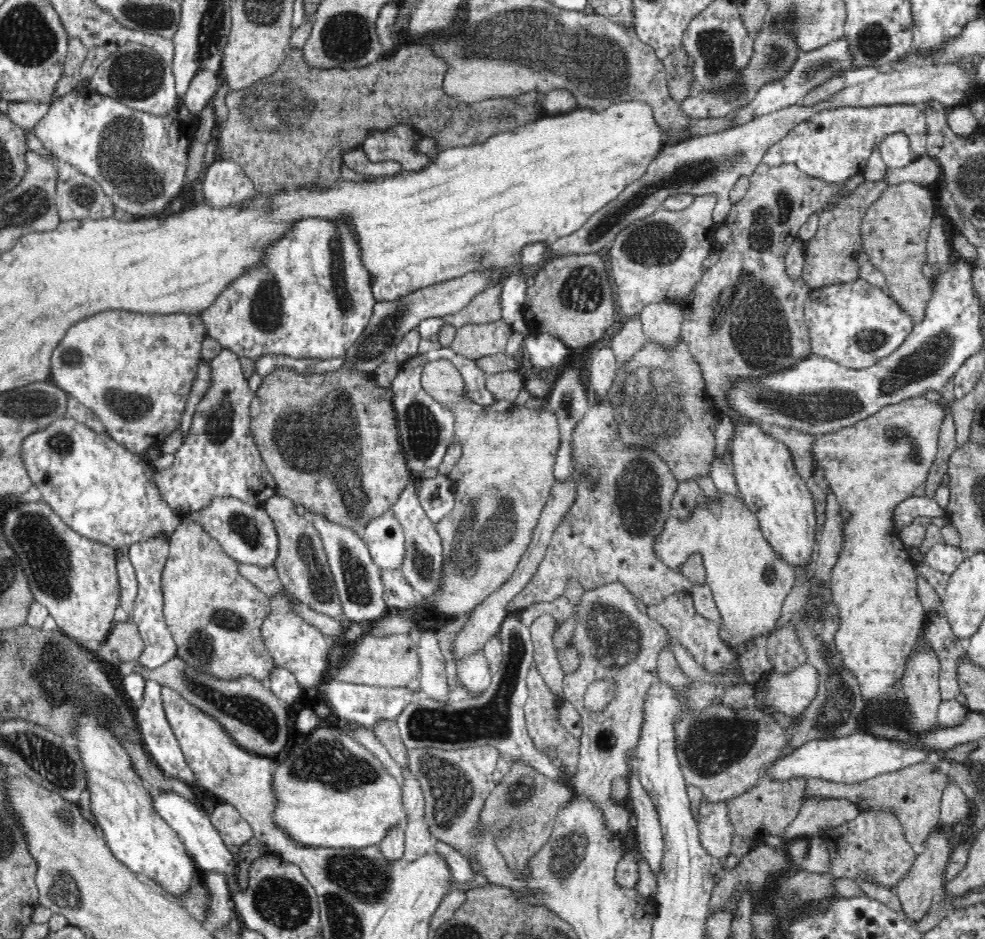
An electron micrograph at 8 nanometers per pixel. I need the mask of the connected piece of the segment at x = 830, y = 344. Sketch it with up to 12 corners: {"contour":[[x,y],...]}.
{"contour":[[864,279],[812,289],[811,350],[868,368],[912,321]]}

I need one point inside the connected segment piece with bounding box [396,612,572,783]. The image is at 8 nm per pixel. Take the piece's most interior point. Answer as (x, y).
(496, 718)

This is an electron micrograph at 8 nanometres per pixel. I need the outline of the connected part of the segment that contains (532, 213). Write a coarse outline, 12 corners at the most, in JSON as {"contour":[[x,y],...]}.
{"contour":[[650,103],[543,115],[352,210],[376,303],[521,263],[666,146]]}

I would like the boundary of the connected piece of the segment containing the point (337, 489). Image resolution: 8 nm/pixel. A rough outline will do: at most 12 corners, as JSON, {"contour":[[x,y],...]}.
{"contour":[[277,365],[251,433],[277,493],[358,531],[408,469],[392,394]]}

